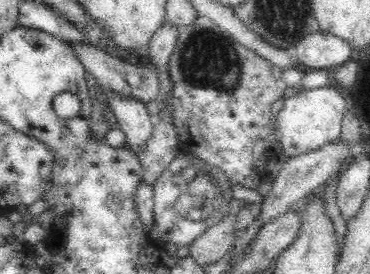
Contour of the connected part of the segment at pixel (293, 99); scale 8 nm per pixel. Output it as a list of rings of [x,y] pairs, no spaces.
[[[335,85],[288,92],[284,104],[276,116],[282,150],[287,157],[307,153],[340,137],[343,115],[347,111],[344,97]]]

